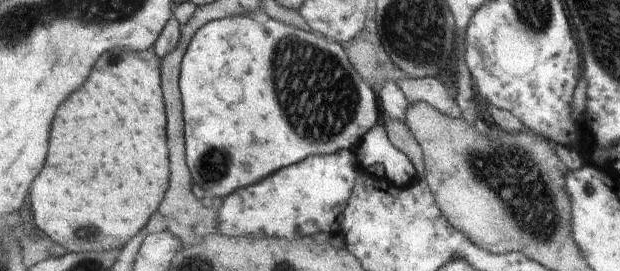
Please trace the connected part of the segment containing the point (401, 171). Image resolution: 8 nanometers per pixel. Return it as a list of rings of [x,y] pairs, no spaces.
[[[382,123],[375,125],[362,138],[355,152],[364,169],[376,164],[385,166],[384,177],[398,187],[405,188],[419,179],[415,165],[391,142]]]

